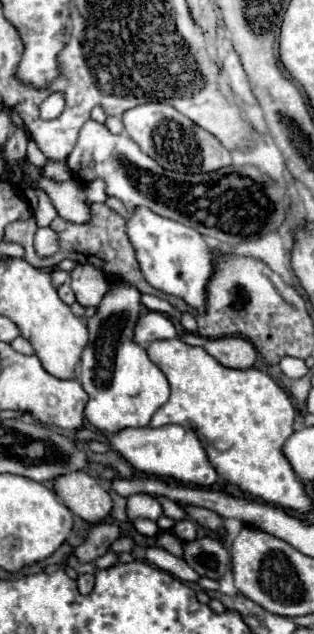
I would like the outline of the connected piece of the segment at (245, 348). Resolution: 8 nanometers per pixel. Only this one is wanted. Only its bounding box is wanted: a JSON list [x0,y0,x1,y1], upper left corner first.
[182,332,256,370]

